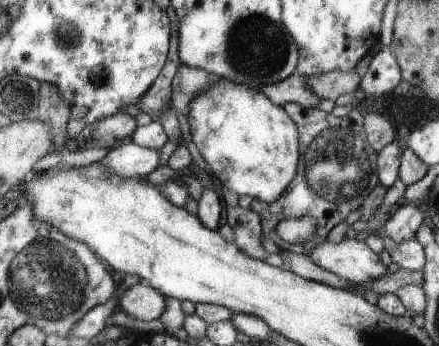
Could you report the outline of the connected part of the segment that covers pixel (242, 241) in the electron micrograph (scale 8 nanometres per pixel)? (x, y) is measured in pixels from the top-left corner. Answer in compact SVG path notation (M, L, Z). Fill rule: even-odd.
M237 205L227 210L227 224L233 228L234 242L249 258L265 262L267 253L261 244L263 235L259 215Z

